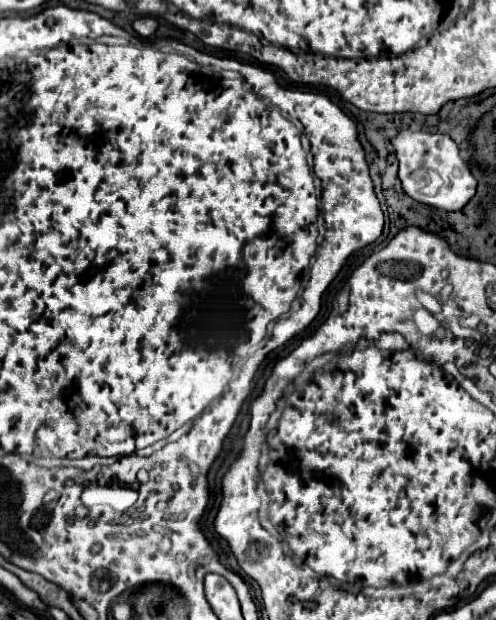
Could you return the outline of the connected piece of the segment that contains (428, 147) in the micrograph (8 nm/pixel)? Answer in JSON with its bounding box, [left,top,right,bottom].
[393,130,477,210]

